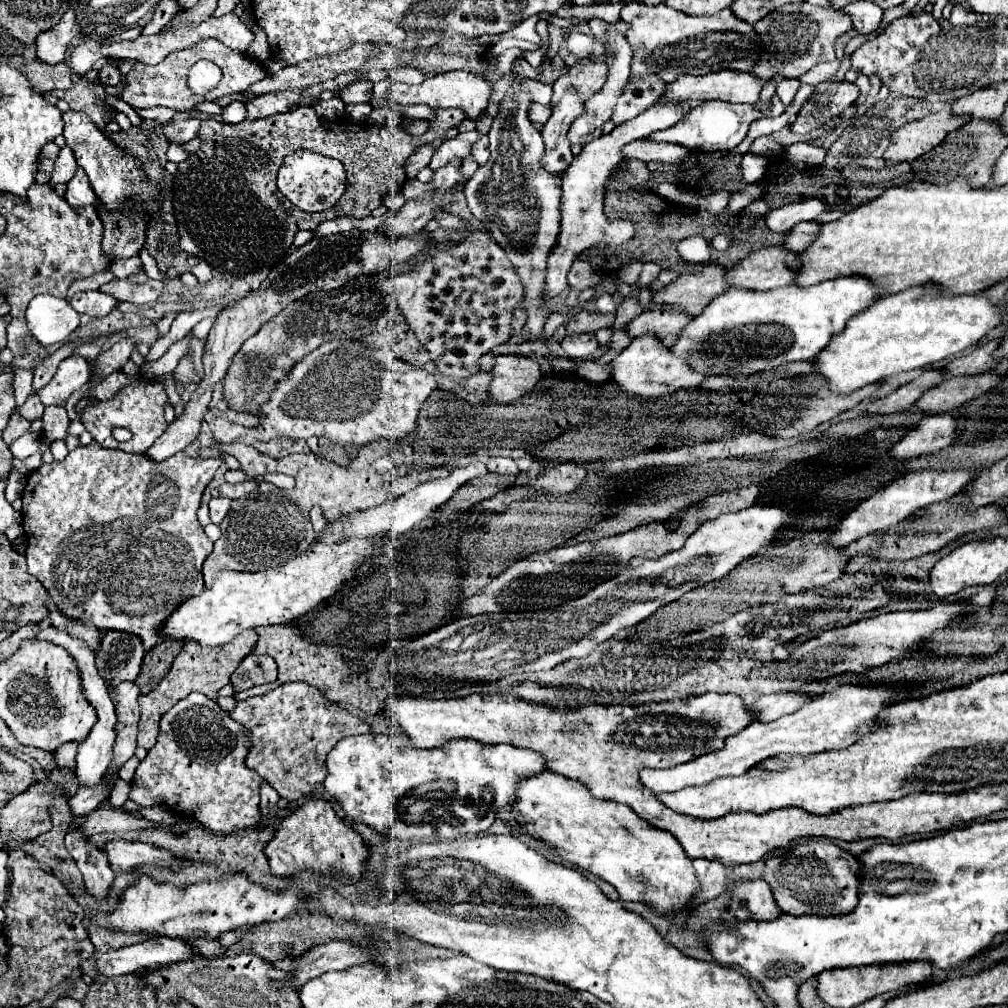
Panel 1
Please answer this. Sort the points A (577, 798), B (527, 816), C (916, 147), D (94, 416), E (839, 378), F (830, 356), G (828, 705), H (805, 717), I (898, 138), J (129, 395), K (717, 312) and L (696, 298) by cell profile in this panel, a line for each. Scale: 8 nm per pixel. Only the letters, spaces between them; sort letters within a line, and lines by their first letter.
A B
C I
D J
E F
G H
K
L

